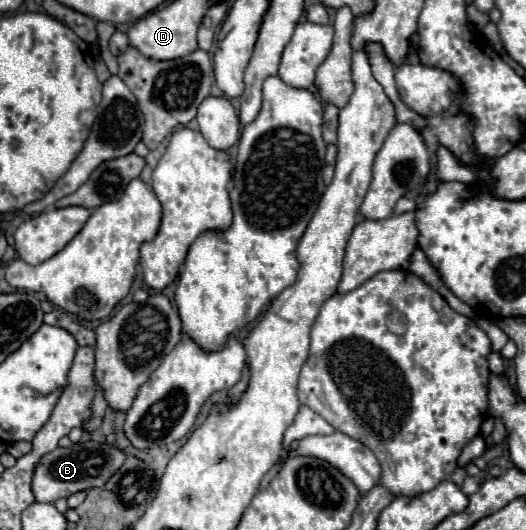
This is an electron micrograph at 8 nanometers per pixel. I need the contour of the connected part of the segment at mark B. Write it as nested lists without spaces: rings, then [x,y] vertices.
[[[86,440],[84,444],[74,444],[70,448],[56,448],[48,456],[44,456],[34,472],[32,488],[36,502],[56,502],[58,498],[68,498],[74,492],[84,492],[92,488],[104,486],[112,474],[120,470],[124,464],[126,454],[120,450],[116,444],[106,444],[106,442],[94,442]]]

